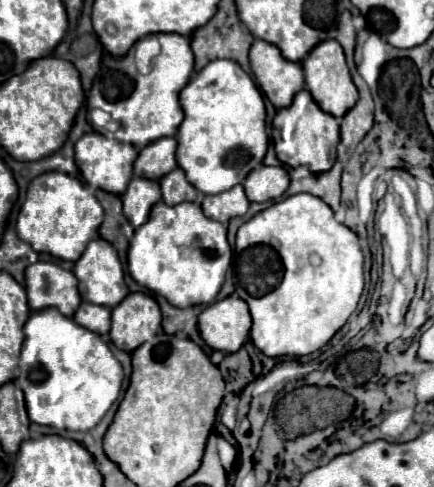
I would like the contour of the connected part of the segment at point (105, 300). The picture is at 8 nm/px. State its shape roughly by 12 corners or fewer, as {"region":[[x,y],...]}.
{"region":[[92,240],[74,266],[86,302],[114,308],[126,294],[114,246]]}

